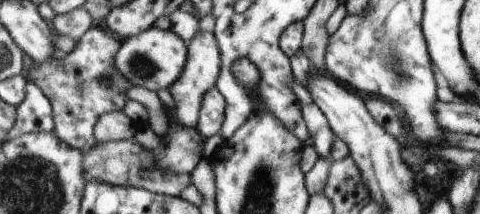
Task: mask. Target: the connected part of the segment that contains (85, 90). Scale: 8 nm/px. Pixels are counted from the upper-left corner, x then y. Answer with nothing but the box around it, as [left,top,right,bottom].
[29,24,134,153]

